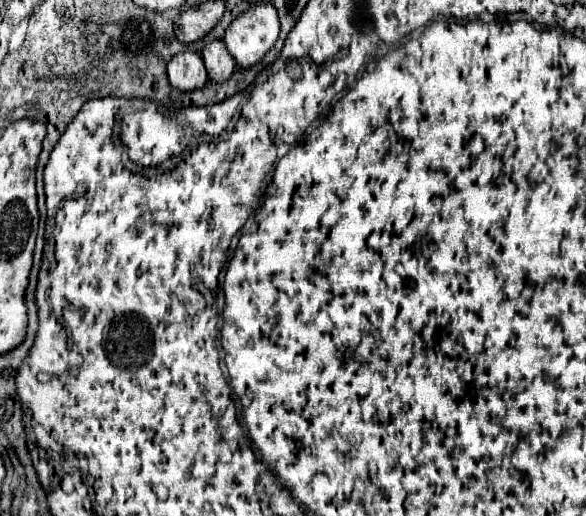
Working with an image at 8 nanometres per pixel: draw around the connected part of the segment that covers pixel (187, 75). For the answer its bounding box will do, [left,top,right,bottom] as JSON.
[168,52,208,92]

